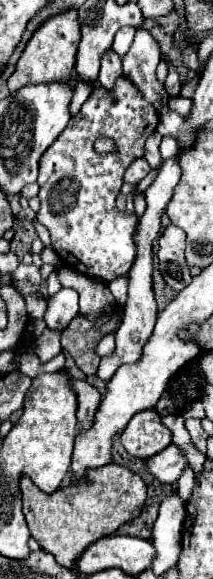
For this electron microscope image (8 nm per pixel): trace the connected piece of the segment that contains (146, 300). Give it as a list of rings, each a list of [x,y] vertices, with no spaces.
[[[143,215],[137,221],[137,233],[133,235],[133,241],[137,245],[137,255],[133,261],[133,267],[127,273],[127,281],[129,281],[129,297],[125,303],[125,311],[123,311],[123,321],[115,333],[115,351],[111,355],[101,357],[99,371],[97,377],[103,381],[109,381],[113,377],[113,373],[123,365],[123,363],[135,363],[141,357],[141,347],[145,343],[145,339],[149,339],[149,335],[153,333],[153,323],[157,319],[157,303],[155,303],[155,295],[153,292],[153,255],[151,255],[151,247],[153,247],[153,239],[157,239],[161,227],[143,227]]]

